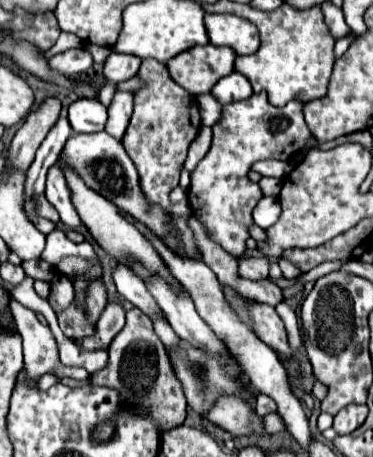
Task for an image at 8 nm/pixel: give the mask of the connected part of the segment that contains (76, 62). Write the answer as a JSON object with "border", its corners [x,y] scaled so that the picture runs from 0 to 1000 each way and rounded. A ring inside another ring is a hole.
{"border":[[[190,105],[190,109],[174,109],[164,118],[147,118],[131,131],[131,140],[142,153],[153,153],[174,166],[212,166],[244,149],[249,127],[244,127],[233,105]]]}

